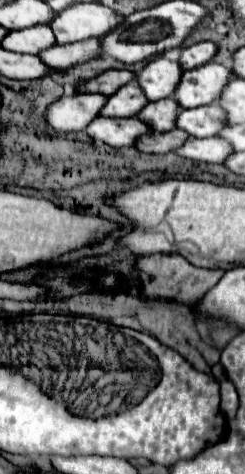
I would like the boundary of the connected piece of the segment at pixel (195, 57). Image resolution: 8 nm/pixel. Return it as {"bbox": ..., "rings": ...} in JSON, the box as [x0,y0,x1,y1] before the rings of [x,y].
{"bbox":[180,41,218,69],"rings":[[[202,41],[202,43],[196,43],[192,47],[186,47],[182,51],[182,57],[180,57],[180,63],[184,69],[196,69],[200,65],[206,65],[208,61],[214,59],[218,47],[216,43],[210,43],[210,41]]]}

